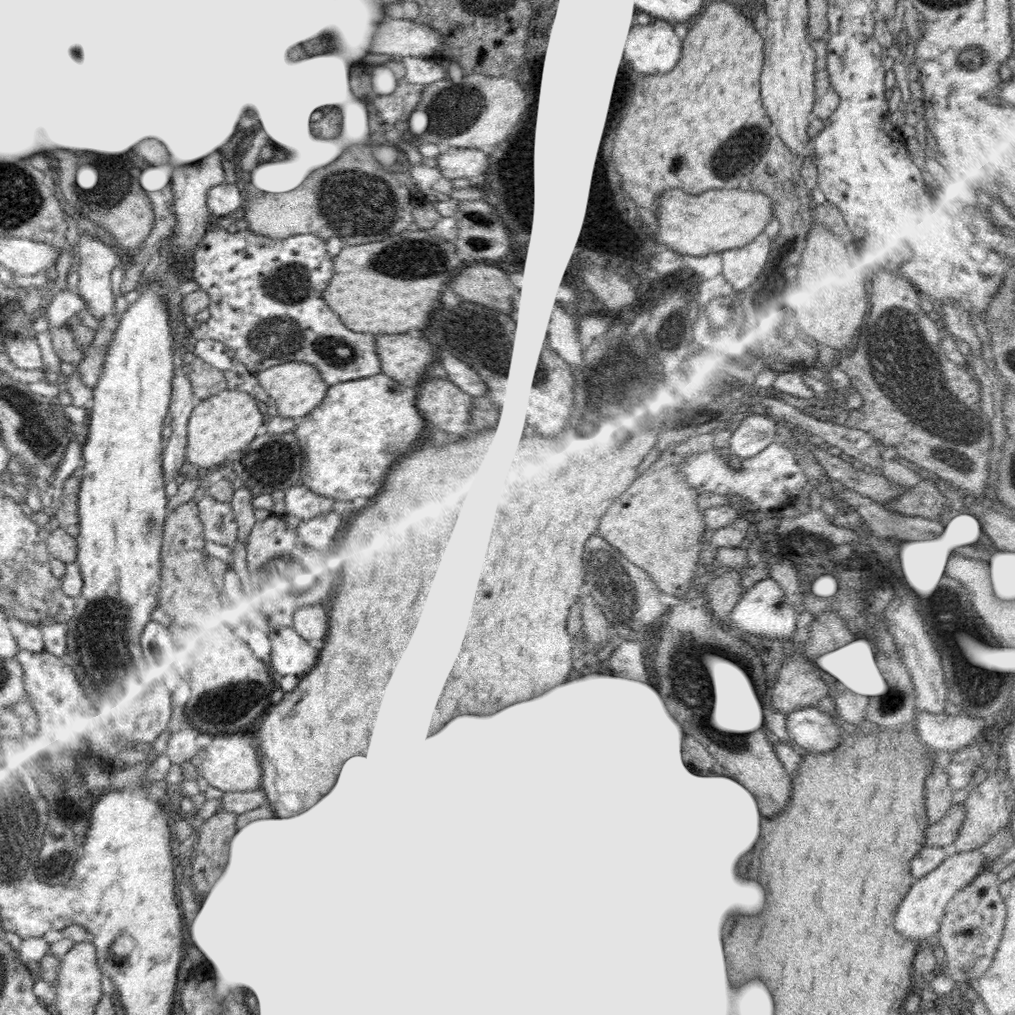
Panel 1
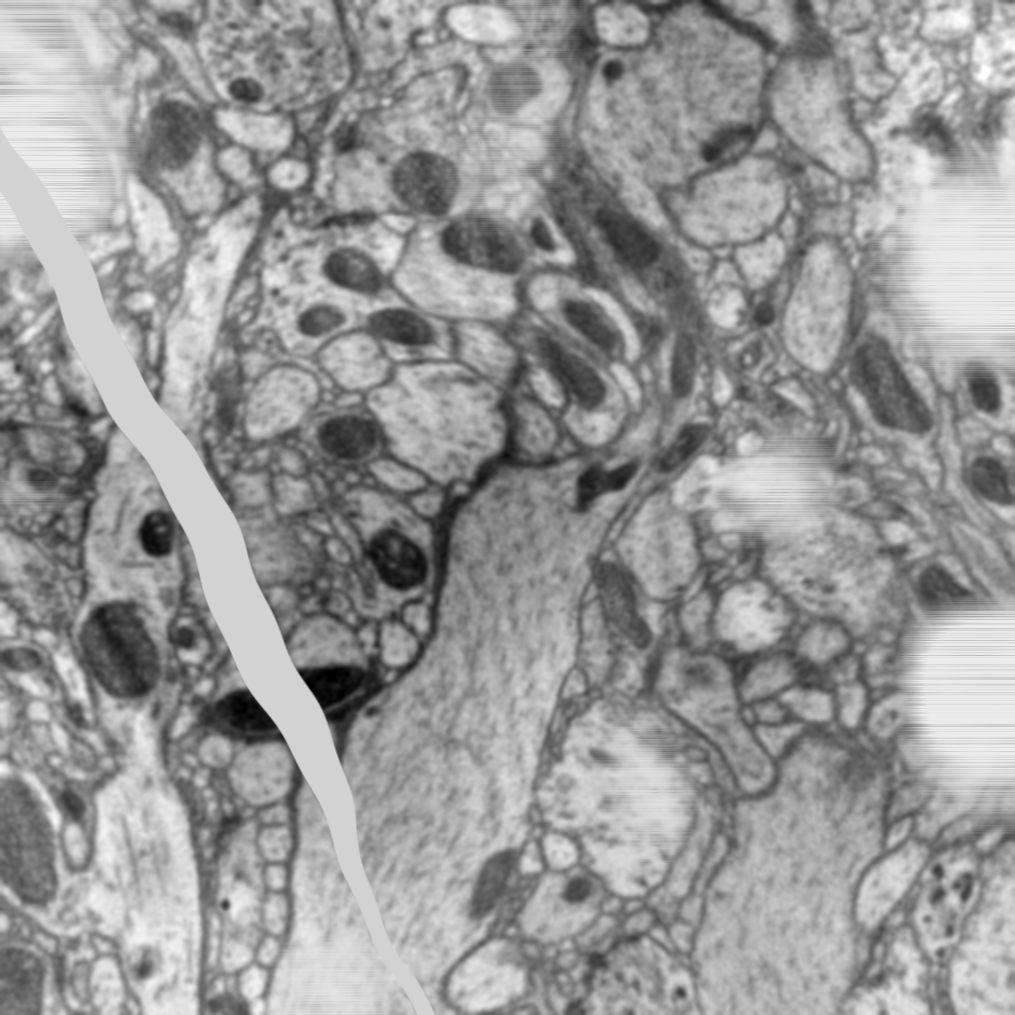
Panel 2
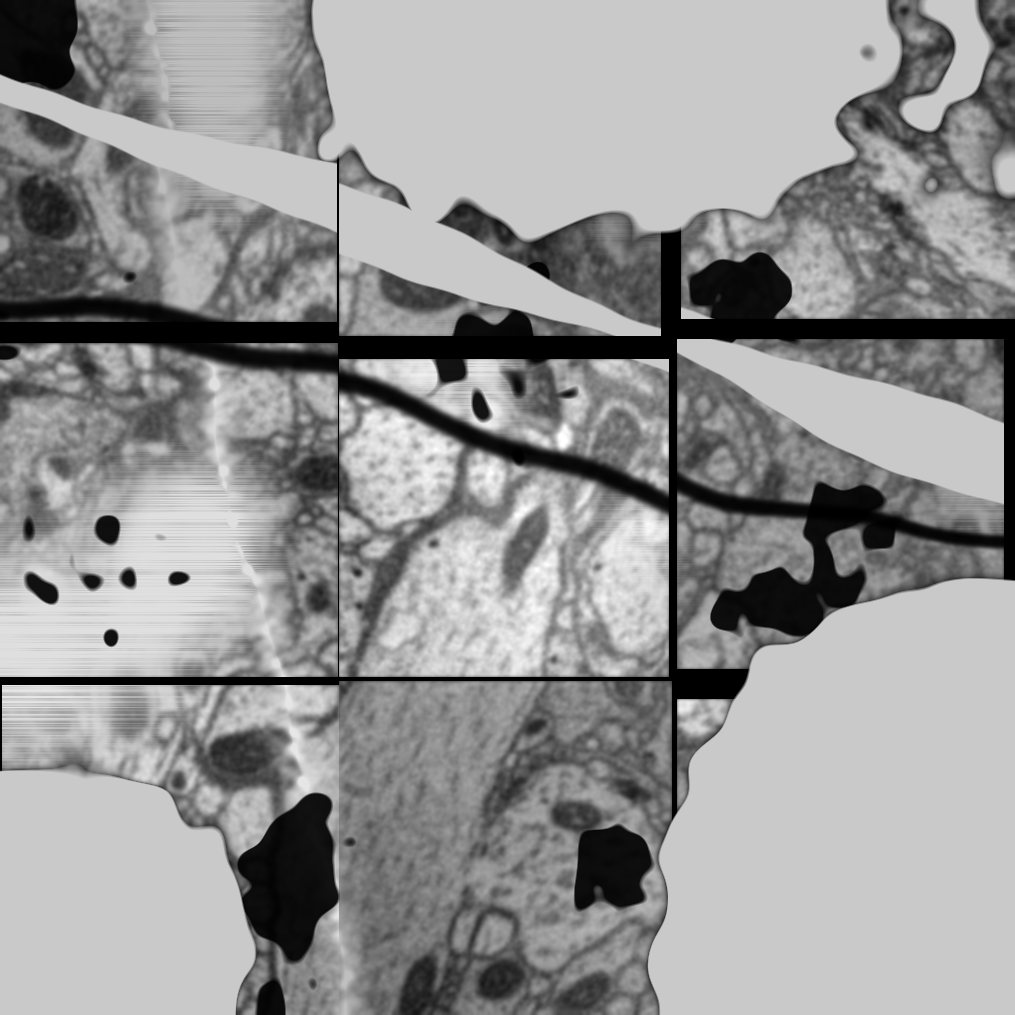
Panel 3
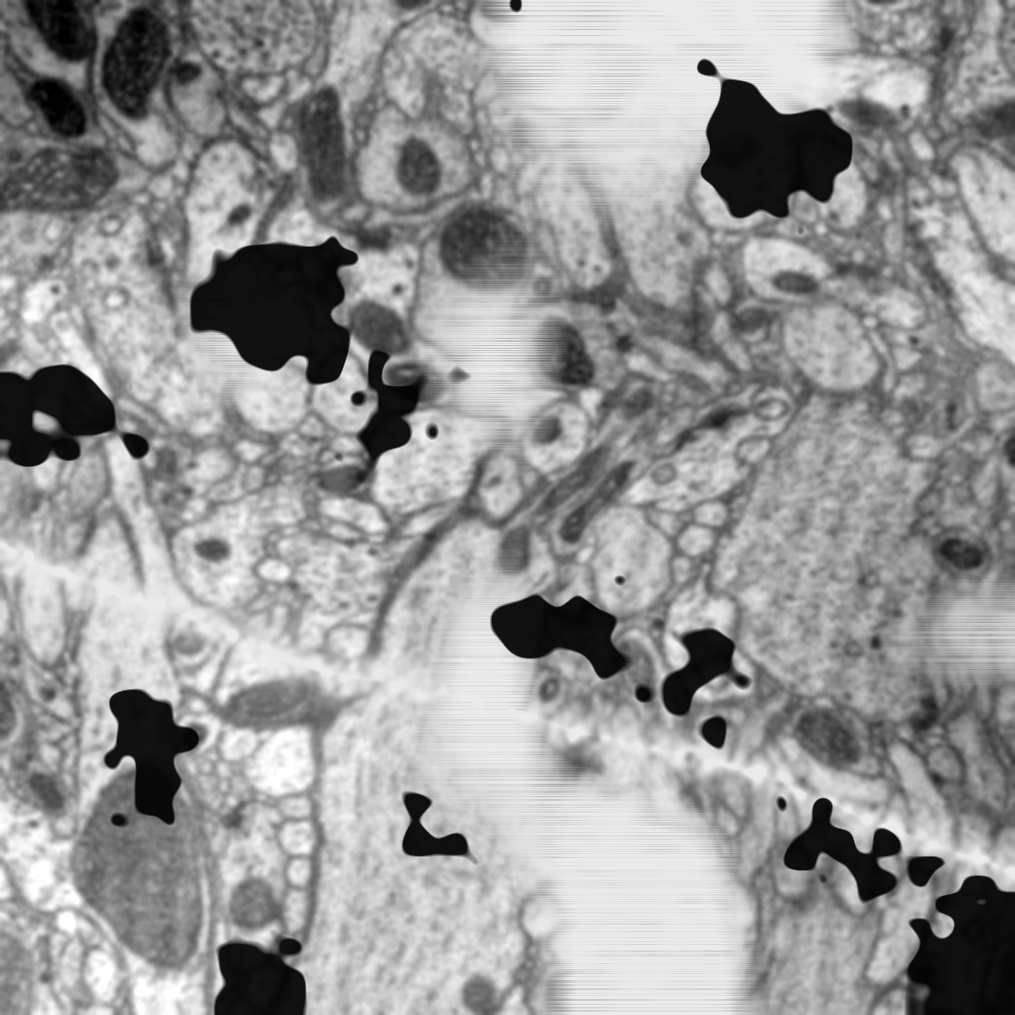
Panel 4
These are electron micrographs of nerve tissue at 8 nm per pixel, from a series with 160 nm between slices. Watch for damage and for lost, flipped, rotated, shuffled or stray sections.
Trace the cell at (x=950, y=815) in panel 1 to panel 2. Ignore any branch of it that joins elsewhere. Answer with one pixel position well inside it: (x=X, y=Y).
(x=910, y=798)

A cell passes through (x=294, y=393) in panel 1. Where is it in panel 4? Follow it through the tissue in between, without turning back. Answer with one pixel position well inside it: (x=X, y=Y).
(x=342, y=401)

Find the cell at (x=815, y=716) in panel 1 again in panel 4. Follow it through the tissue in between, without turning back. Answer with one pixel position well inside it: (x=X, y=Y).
(x=878, y=790)

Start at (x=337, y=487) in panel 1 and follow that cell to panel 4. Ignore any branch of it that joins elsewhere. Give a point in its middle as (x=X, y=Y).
(x=425, y=456)

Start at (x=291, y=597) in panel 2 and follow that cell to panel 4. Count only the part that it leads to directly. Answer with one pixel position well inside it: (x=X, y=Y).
(x=214, y=555)

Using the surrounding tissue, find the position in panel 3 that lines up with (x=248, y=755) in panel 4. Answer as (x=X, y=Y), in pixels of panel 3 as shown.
(x=230, y=807)

